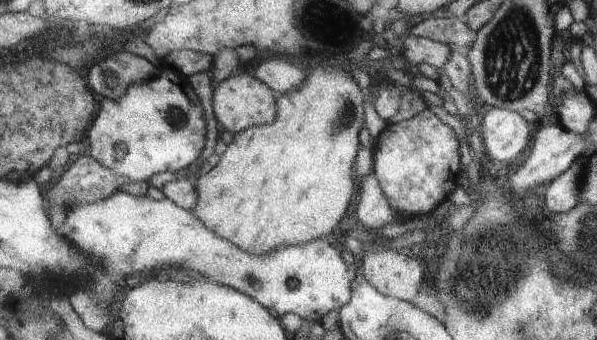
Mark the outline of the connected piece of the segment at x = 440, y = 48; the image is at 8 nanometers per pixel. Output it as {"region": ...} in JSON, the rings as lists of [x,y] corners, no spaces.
{"region":[[[408,35],[397,53],[412,66],[427,64],[440,72],[447,65],[451,52],[452,48],[441,42],[423,36]]]}

